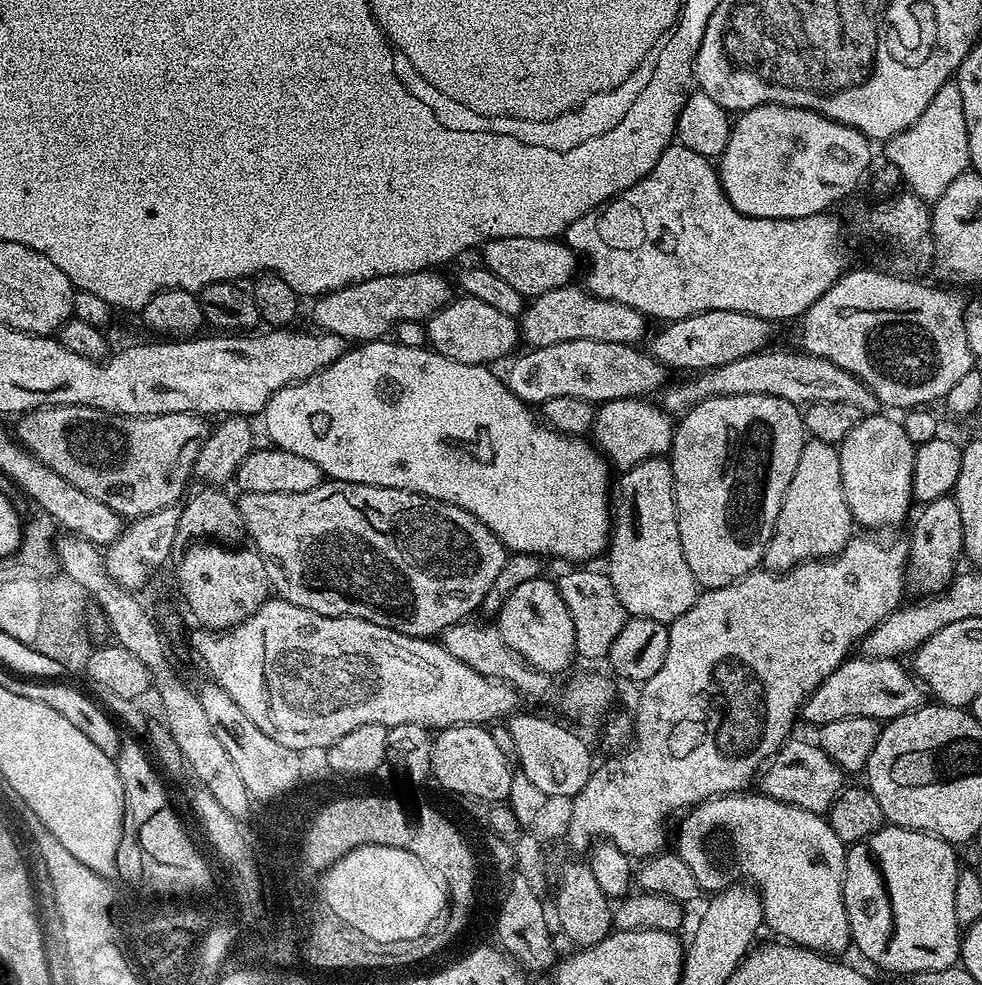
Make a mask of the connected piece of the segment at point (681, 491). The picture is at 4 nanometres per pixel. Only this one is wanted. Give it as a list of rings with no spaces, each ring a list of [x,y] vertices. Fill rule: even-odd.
[[[738,394],[737,396],[711,396],[709,400],[698,402],[698,406],[694,406],[689,412],[679,417],[678,423],[675,425],[672,433],[672,450],[670,459],[672,462],[672,477],[674,478],[674,494],[676,495],[676,509],[678,510],[678,534],[682,538],[682,554],[686,554],[686,566],[690,566],[690,574],[694,574],[697,585],[701,589],[721,588],[722,586],[730,586],[735,580],[740,580],[748,575],[749,572],[755,572],[763,565],[764,555],[766,554],[766,546],[770,542],[770,538],[774,534],[774,526],[778,522],[778,510],[782,510],[782,498],[786,498],[786,486],[790,486],[790,478],[794,478],[794,469],[798,467],[798,458],[802,458],[802,450],[806,443],[806,433],[804,430],[804,417],[801,409],[797,405],[791,404],[786,398],[778,398],[770,394]]]

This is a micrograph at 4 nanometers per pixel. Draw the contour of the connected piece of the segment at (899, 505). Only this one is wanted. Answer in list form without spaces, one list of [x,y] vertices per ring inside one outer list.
[[[868,414],[846,434],[846,438],[838,446],[840,465],[842,466],[842,486],[846,494],[846,502],[852,511],[852,519],[864,530],[880,530],[876,528],[892,528],[904,519],[909,519],[914,508],[912,499],[912,479],[914,478],[914,454],[916,445],[906,438],[906,430],[899,419],[891,420],[888,414]]]

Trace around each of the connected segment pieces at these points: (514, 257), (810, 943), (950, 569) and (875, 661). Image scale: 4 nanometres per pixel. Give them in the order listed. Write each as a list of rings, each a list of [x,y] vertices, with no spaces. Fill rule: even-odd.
[[[498,238],[483,245],[483,267],[490,269],[502,282],[514,286],[518,294],[526,298],[535,298],[550,290],[567,288],[576,276],[578,253],[559,239],[543,240],[542,238]]]
[[[755,794],[756,796],[748,795],[713,796],[712,799],[703,800],[696,807],[687,809],[682,816],[684,821],[680,824],[680,833],[676,836],[676,845],[674,845],[676,855],[682,858],[682,862],[686,862],[686,866],[690,866],[690,870],[694,873],[694,878],[698,878],[700,887],[705,893],[715,894],[723,891],[724,888],[729,888],[731,884],[739,884],[741,882],[747,882],[749,885],[755,886],[762,898],[764,923],[767,931],[770,930],[776,935],[773,937],[790,944],[796,944],[800,948],[809,948],[812,952],[844,954],[840,952],[846,951],[852,944],[850,922],[846,914],[846,906],[844,905],[844,858],[846,855],[846,844],[838,838],[838,835],[831,828],[829,821],[821,813],[802,810],[798,806],[790,806],[786,802],[778,802],[774,798],[763,794]]]
[[[955,495],[934,498],[934,502],[923,505],[915,513],[912,524],[912,540],[908,545],[908,567],[906,588],[913,597],[927,598],[943,592],[957,575],[956,563],[962,560],[964,535],[962,534],[962,513],[958,510]],[[920,511],[920,513],[918,513]]]
[[[857,655],[849,658],[822,681],[804,700],[802,720],[813,726],[838,722],[842,718],[874,718],[887,722],[902,714],[912,712],[925,703],[926,692],[915,675],[904,668],[899,659],[866,658]]]

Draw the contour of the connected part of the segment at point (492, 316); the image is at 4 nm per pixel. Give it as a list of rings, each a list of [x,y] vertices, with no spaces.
[[[463,294],[449,300],[442,310],[435,312],[427,320],[426,327],[432,351],[463,364],[495,365],[495,360],[508,355],[511,357],[517,351],[516,343],[519,345],[522,340],[517,317],[502,314],[502,310],[494,310],[494,306]]]

